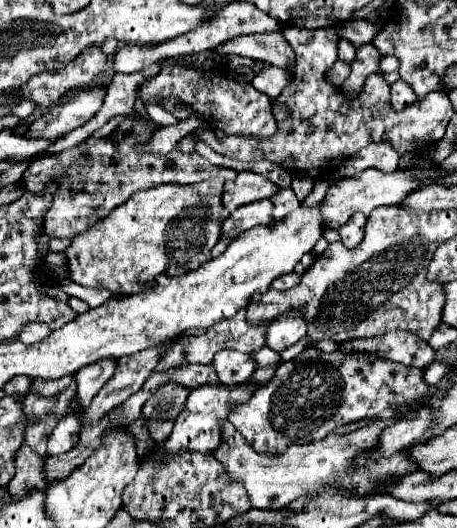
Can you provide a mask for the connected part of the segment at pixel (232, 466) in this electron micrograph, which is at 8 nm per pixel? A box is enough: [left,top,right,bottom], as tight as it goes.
[214,415,390,509]

